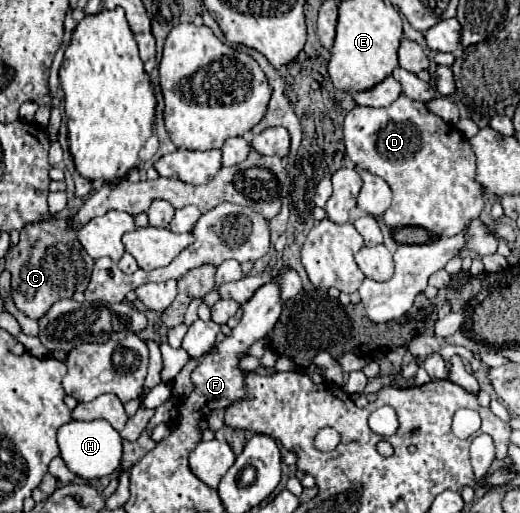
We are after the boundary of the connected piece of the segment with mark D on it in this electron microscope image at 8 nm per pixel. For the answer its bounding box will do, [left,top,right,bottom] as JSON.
[343,95,483,237]

